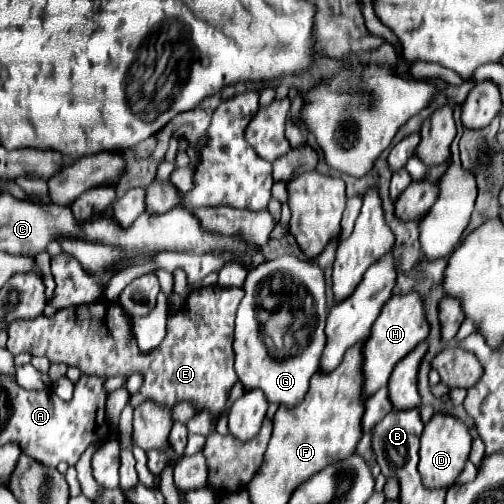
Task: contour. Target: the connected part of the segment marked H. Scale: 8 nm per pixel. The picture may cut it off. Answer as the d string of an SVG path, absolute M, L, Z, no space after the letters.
M417 293L393 295L381 309L371 327L371 335L363 343L363 397L373 395L387 385L389 375L399 359L415 349L427 337L427 321L423 317L423 299Z

